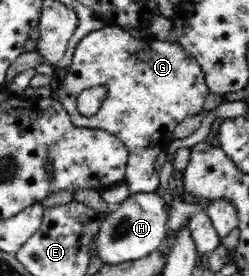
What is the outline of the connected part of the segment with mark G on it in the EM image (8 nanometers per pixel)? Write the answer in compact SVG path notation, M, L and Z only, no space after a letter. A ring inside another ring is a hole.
M105 25L98 31L88 33L74 49L72 64L67 75L61 73L58 99L70 114L76 127L99 129L116 136L126 146L129 156L125 169L124 182L130 193L148 193L156 191L159 178L154 163L156 157L168 149L174 141L174 127L183 119L204 111L202 104L209 93L201 65L177 42L164 42L155 38L136 38L126 29L117 25ZM107 85L107 96L99 110L92 116L84 116L76 108L76 98L84 89Z

